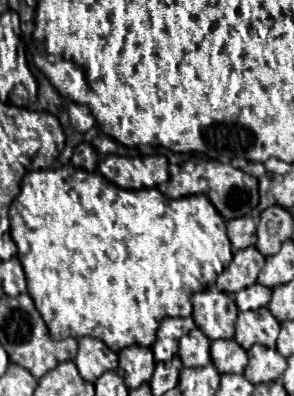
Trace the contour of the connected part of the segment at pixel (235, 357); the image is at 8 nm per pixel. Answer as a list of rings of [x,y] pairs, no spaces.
[[[234,339],[212,341],[210,357],[220,373],[242,373],[248,363],[246,351]]]

